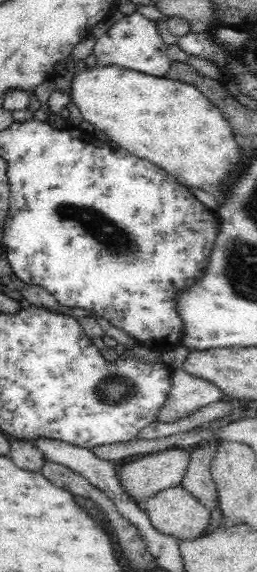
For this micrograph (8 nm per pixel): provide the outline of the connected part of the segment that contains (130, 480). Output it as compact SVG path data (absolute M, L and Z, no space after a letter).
M168 449L140 456L122 465L115 475L124 492L143 510L148 498L182 482L188 461L189 452Z

